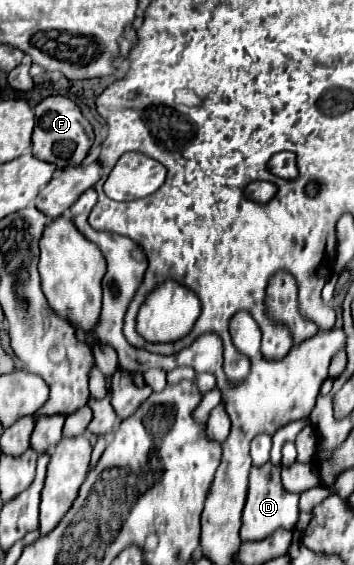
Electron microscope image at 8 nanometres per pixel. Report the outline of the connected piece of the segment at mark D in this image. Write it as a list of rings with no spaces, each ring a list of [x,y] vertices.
[[[265,463],[263,467],[253,467],[249,475],[249,491],[247,503],[243,509],[243,525],[241,525],[241,541],[259,541],[271,535],[275,529],[293,529],[299,515],[299,495],[289,493],[281,485],[281,467],[273,463]]]

